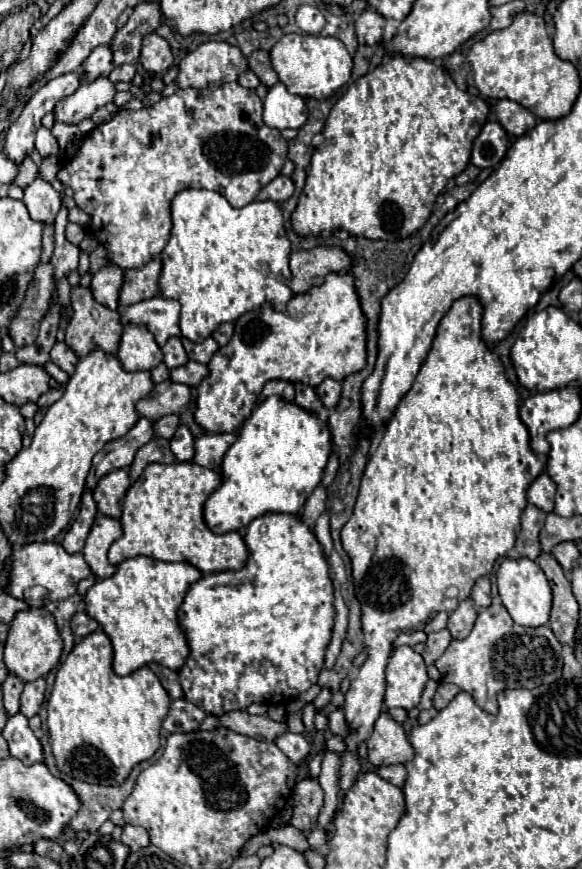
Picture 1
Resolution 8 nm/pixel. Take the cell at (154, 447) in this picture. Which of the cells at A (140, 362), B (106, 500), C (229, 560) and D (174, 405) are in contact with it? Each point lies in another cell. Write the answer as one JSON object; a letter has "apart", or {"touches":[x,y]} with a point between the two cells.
{"A":"apart","B":{"touches":[129,476]},"C":{"touches":[152,463]},"D":"apart"}

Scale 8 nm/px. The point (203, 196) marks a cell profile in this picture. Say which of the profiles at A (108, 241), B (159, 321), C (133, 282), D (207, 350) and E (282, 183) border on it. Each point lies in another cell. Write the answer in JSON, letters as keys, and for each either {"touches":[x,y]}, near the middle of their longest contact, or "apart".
{"A":{"touches":[198,188]},"B":{"touches":[180,310]},"C":{"touches":[158,275]},"D":{"touches":[194,341]},"E":{"touches":[268,199]}}

